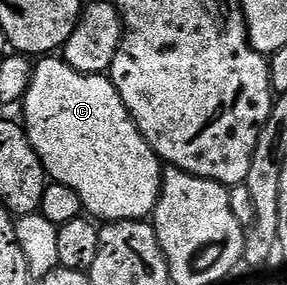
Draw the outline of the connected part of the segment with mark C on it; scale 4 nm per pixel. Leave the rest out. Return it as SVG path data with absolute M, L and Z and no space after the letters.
M62 58L39 59L30 89L26 92L24 107L24 127L47 177L55 184L72 186L72 190L80 194L83 209L95 221L145 221L153 213L162 194L164 164L155 154L154 147L142 136L142 131L134 125L109 75L90 76L87 72L78 72Z

